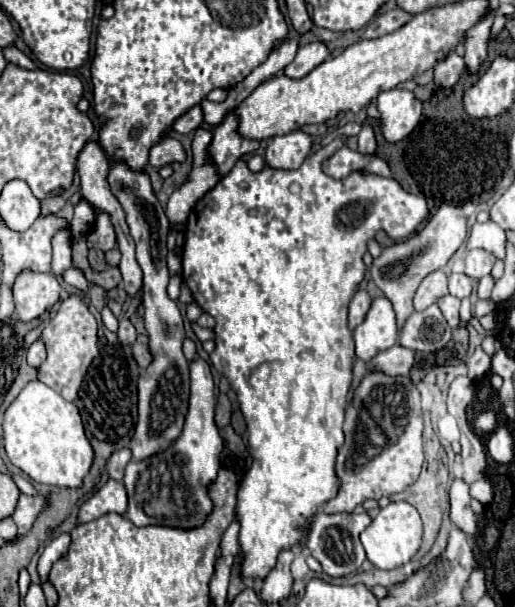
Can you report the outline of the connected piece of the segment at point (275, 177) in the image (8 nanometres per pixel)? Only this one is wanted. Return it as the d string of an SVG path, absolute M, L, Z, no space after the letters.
M339 135L333 139L327 147L321 147L317 153L309 155L303 165L297 171L283 171L283 169L271 169L263 167L261 171L253 173L243 159L235 163L231 173L227 173L219 183L207 191L191 209L189 219L187 219L187 229L185 229L185 245L183 245L183 281L191 289L195 303L211 313L215 319L215 351L209 355L211 365L229 379L231 389L237 393L241 413L247 421L247 431L249 431L249 447L253 455L253 465L247 471L247 475L241 481L239 493L237 493L237 517L241 523L241 533L239 533L239 545L243 551L243 577L265 577L269 569L277 561L277 553L281 549L293 547L303 539L303 533L299 531L305 521L317 511L319 505L327 503L331 497L335 497L339 481L335 477L335 455L337 449L343 445L343 417L349 403L348 393L351 390L352 366L355 353L353 353L353 331L347 327L347 305L351 297L357 293L357 285L365 277L365 265L363 265L363 255L367 253L367 241L375 237L377 231L385 229L385 233L391 239L405 239L411 235L417 225L429 215L427 203L423 195L411 195L403 191L399 181L393 177L381 177L375 173L365 173L365 171L353 171L351 175L343 179L333 179L323 171L323 161L333 155L333 151L341 149L345 145L347 137Z

